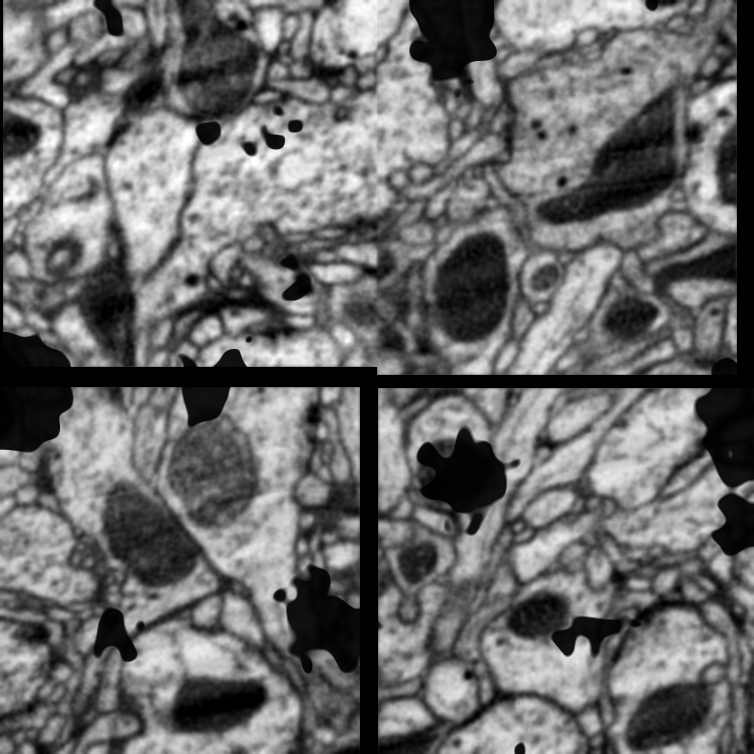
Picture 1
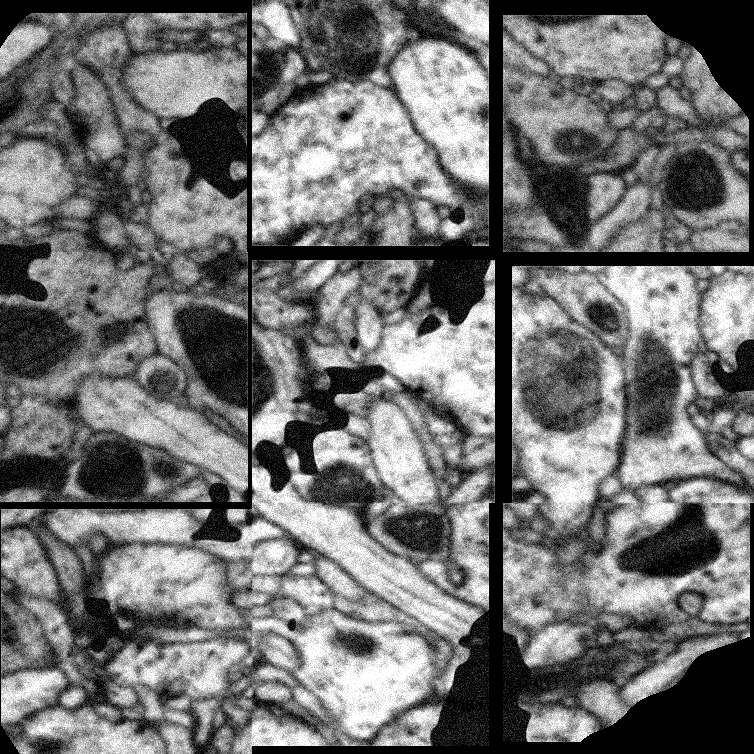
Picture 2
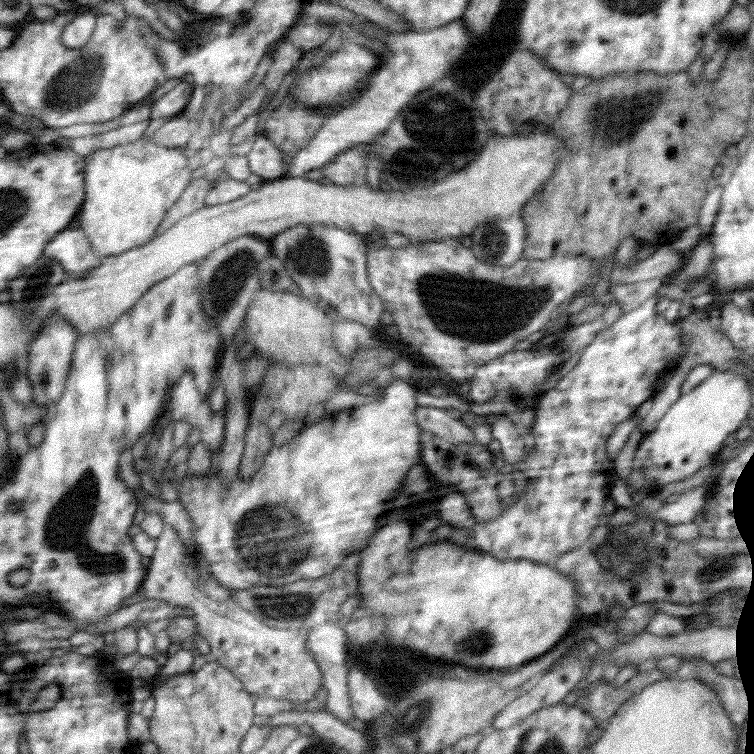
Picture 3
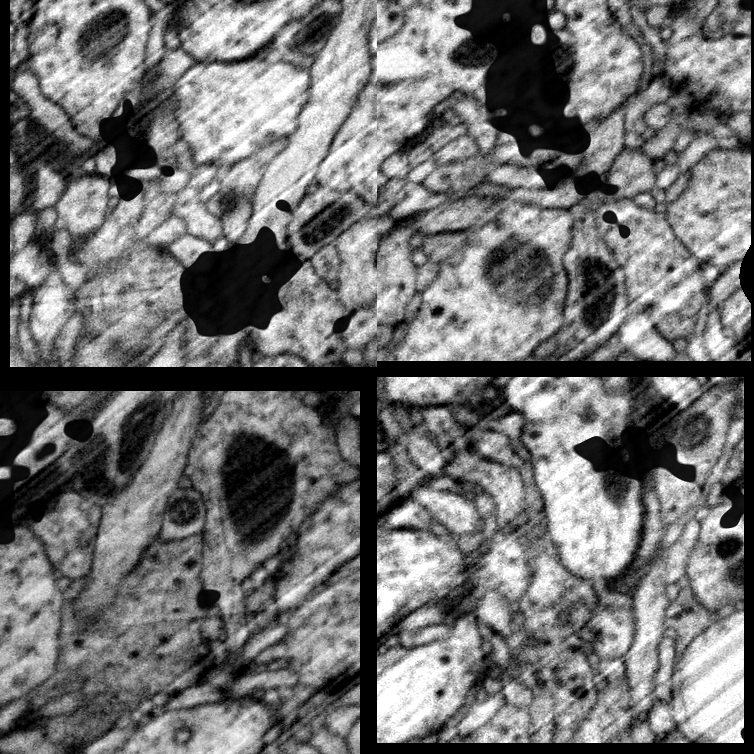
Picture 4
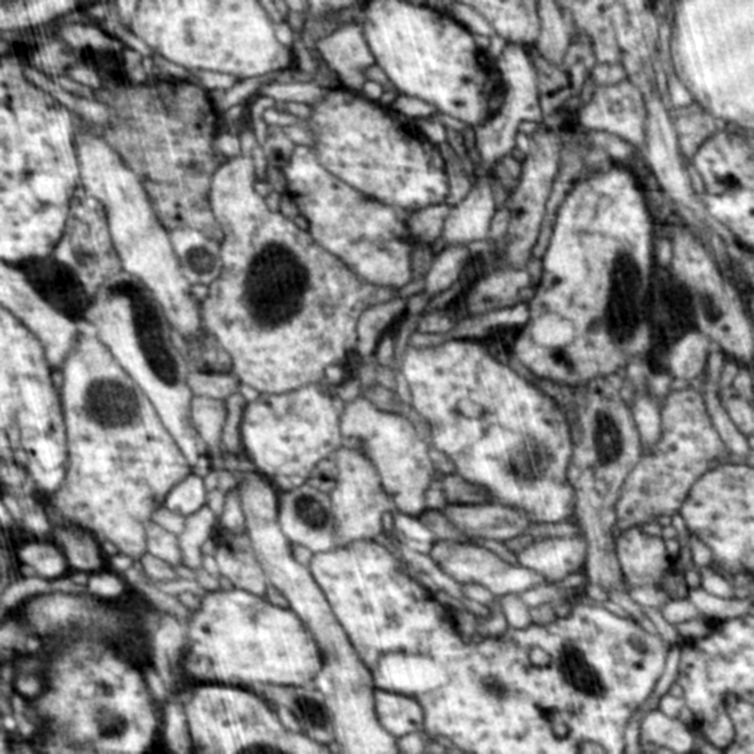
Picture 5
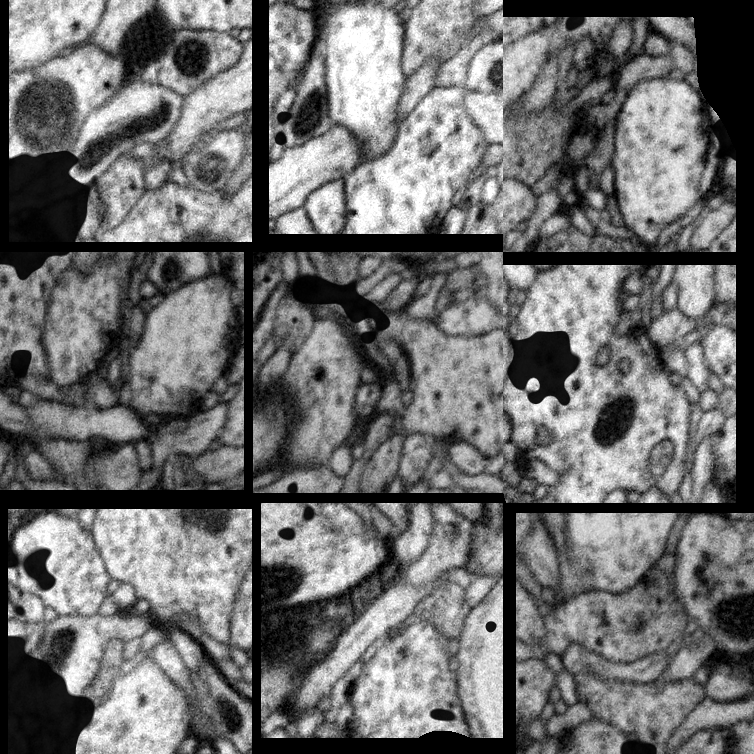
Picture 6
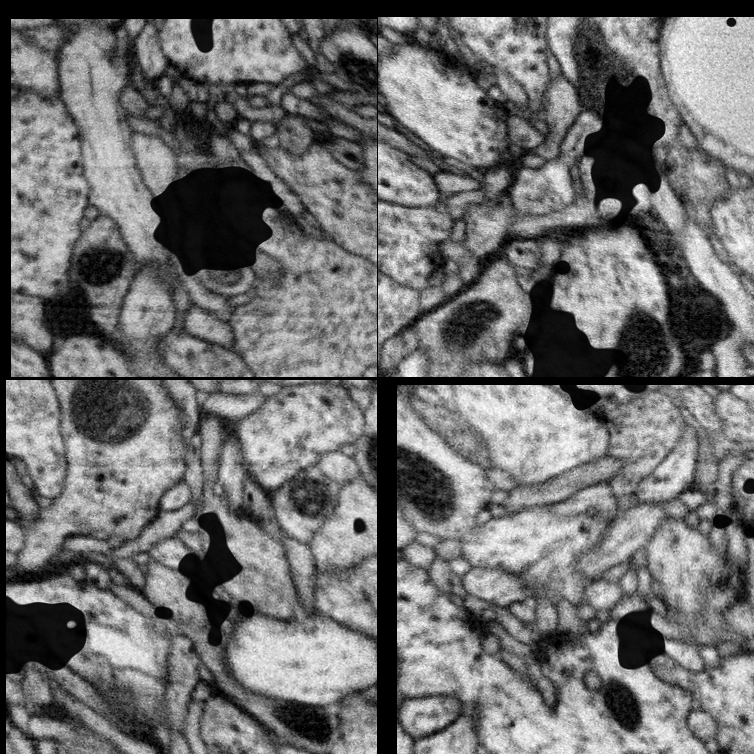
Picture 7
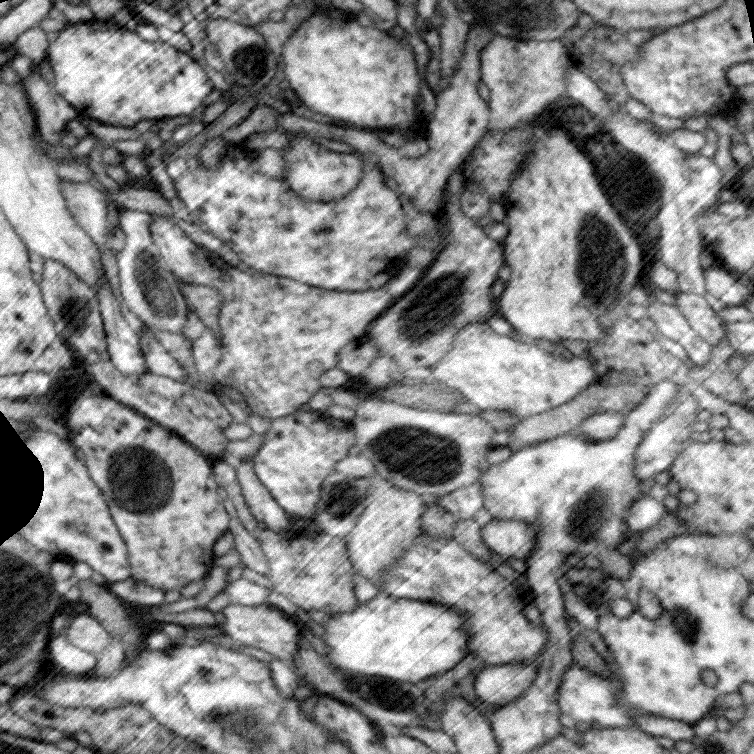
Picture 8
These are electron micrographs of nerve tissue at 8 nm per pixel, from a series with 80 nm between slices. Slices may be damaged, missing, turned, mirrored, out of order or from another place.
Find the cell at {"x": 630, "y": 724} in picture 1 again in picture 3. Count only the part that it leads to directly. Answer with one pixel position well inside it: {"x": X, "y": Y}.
{"x": 99, "y": 83}

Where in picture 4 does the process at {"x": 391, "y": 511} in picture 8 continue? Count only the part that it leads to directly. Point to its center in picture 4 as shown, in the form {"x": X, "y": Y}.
{"x": 365, "y": 251}

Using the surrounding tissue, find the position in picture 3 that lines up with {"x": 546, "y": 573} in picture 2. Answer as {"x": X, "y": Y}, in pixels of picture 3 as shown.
{"x": 120, "y": 396}

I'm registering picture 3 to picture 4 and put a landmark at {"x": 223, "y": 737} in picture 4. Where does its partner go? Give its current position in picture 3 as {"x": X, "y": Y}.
{"x": 741, "y": 256}

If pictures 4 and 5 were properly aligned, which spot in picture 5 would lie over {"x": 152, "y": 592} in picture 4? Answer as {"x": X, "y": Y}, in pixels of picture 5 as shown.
{"x": 165, "y": 182}

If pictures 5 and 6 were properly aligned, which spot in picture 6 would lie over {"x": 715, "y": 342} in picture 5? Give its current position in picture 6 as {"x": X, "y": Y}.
{"x": 753, "y": 708}

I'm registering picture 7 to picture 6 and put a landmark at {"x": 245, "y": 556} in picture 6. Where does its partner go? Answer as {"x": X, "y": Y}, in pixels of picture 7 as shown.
{"x": 352, "y": 261}

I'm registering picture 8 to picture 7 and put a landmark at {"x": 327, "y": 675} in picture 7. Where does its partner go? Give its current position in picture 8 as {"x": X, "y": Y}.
{"x": 403, "y": 652}

